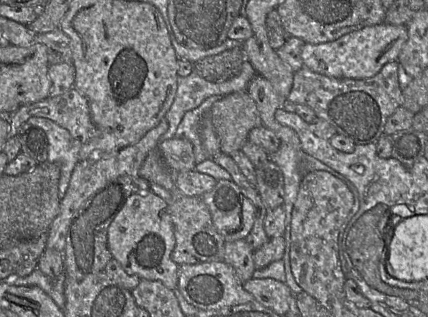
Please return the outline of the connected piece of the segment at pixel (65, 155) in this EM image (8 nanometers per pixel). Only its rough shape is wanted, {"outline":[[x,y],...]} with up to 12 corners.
{"outline":[[47,118],[27,123],[42,129],[48,140],[48,162],[60,166],[62,198],[82,143]]}

